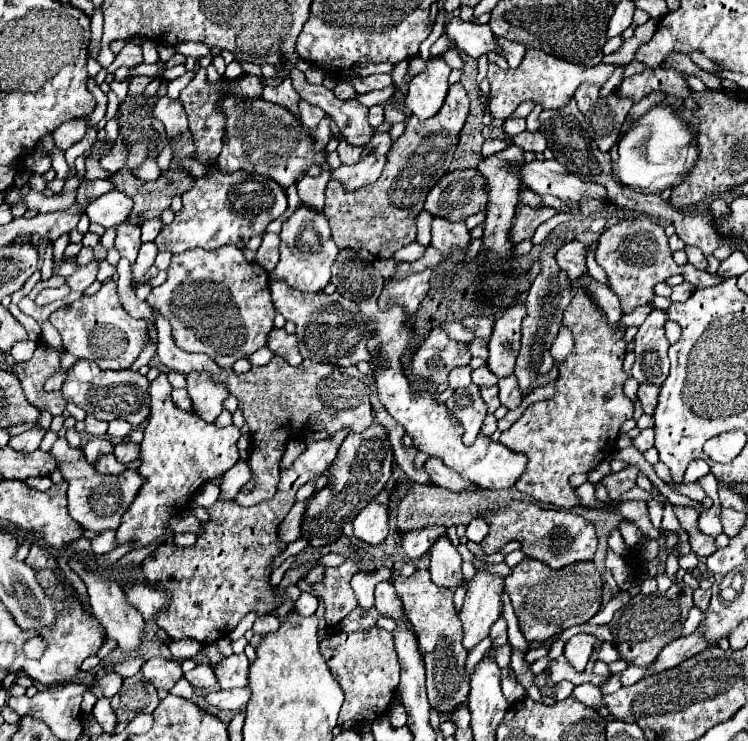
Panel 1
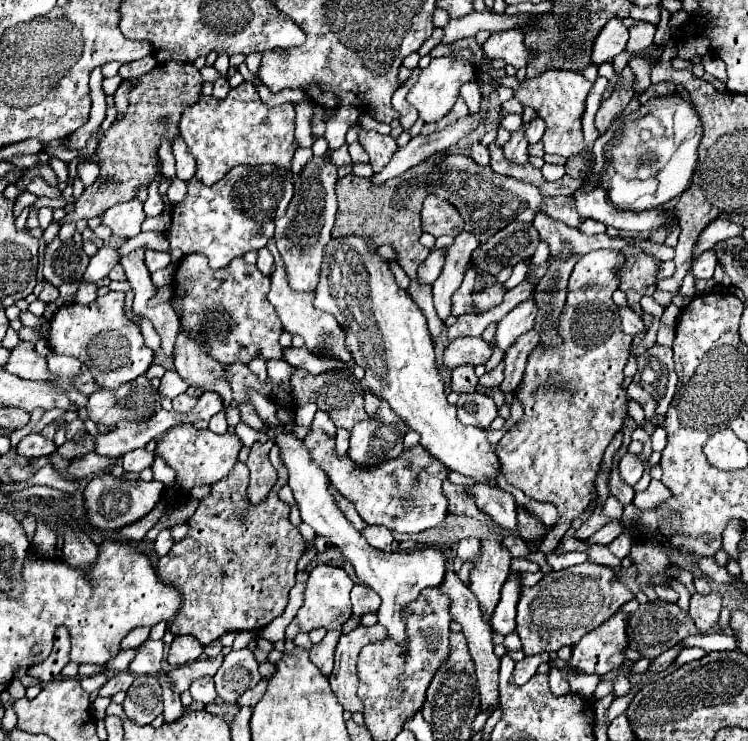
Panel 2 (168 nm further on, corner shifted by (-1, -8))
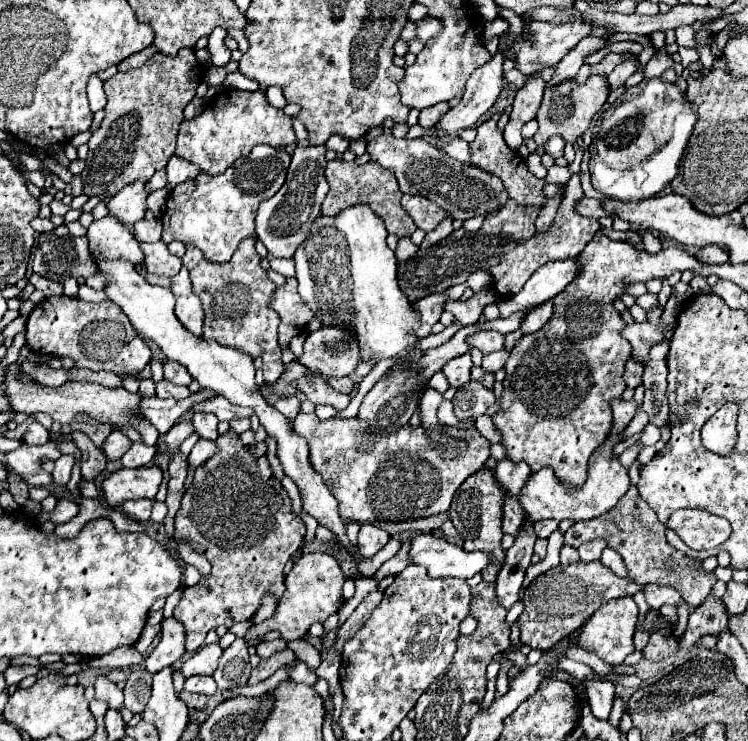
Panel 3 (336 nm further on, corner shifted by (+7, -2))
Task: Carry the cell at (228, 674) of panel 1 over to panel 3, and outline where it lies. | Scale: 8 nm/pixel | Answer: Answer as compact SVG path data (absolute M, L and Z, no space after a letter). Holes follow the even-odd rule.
M236 638L222 654L220 664L214 672L214 680L218 690L228 690L234 686L244 686L250 678L250 664L248 664L248 644L242 638Z

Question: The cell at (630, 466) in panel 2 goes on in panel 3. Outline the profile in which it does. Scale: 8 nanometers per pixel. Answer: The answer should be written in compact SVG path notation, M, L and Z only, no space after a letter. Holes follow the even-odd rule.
M624 432L610 436L602 445L592 452L590 462L588 462L588 478L582 486L570 486L570 484L562 484L552 468L542 468L540 472L530 474L530 480L526 482L526 488L522 488L522 496L518 496L518 502L522 504L522 508L526 510L526 514L530 516L532 522L538 520L592 520L598 518L602 514L606 514L610 508L614 508L614 504L626 494L628 486L630 486L630 478L628 478L628 470L620 464L618 458L613 458L614 446L624 440Z

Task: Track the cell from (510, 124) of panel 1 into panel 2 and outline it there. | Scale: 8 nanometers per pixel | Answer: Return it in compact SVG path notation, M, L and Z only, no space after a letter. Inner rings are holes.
M534 118L534 120L526 126L524 134L526 134L526 140L528 140L530 144L540 142L540 138L542 138L542 134L544 134L544 122L542 122L540 118Z

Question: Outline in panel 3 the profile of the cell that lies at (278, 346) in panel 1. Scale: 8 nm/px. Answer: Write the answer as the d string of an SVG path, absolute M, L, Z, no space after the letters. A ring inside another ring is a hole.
M324 326L312 332L304 342L304 354L300 358L300 364L316 368L328 378L350 376L360 362L358 336L336 326Z

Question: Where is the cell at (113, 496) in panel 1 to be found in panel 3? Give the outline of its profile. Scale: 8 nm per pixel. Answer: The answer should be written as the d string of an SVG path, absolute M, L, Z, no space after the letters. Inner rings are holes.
M144 466L144 468L122 468L118 472L112 472L102 482L104 500L108 506L116 508L126 500L138 500L138 498L154 498L158 492L158 486L164 480L164 472L160 466Z

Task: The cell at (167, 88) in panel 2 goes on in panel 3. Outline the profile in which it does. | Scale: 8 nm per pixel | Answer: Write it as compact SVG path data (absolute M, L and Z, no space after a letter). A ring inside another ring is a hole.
M182 48L176 56L154 54L144 66L118 72L104 82L108 104L102 126L92 134L86 168L80 174L84 194L114 196L126 184L150 180L154 172L166 168L174 156L176 136L186 104L196 96L196 86L204 78L204 66L198 64L194 50Z

